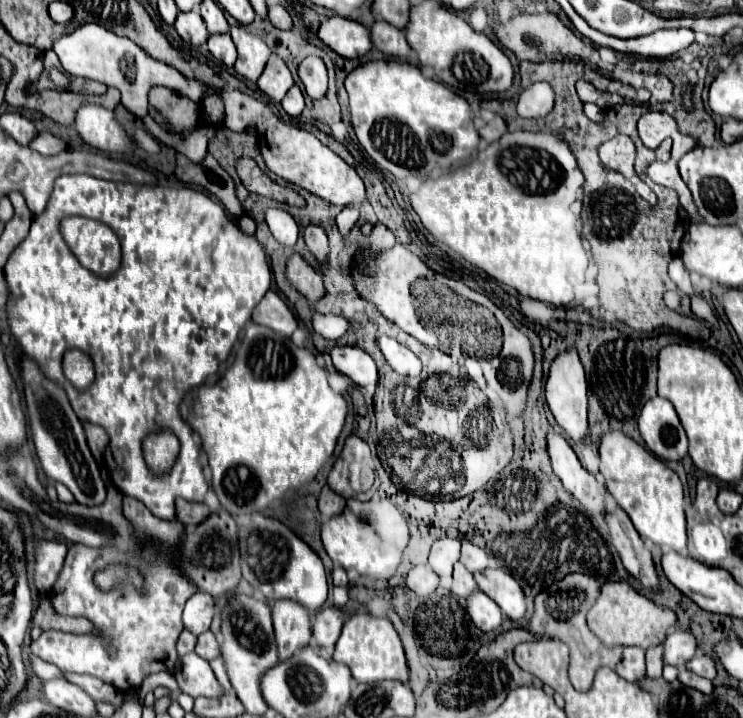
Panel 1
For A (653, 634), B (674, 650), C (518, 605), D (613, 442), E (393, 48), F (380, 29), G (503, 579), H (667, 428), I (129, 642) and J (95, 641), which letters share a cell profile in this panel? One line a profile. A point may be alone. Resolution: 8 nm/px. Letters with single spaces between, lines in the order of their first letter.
A
B
C G
D
E F
H
I J

